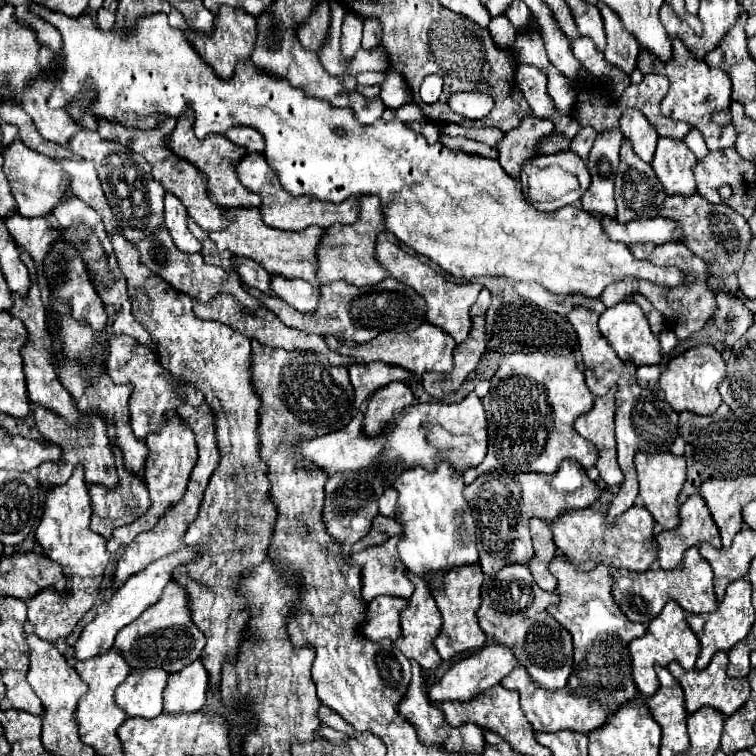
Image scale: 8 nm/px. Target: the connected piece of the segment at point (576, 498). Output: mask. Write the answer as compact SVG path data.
M564 460L554 474L516 474L516 472L488 472L478 476L464 488L464 498L470 508L480 512L478 550L480 566L486 576L494 576L508 564L528 564L534 558L528 522L540 518L554 522L566 510L582 510L592 506L600 498L602 490L588 478L586 470L572 460Z

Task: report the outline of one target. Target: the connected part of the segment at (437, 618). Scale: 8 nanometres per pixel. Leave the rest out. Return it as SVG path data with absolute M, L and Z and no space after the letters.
M410 576L410 582L416 586L416 590L408 600L408 608L402 612L402 618L400 618L402 636L394 642L394 646L398 650L402 650L410 660L416 660L424 670L436 670L442 664L442 658L438 656L438 652L434 648L434 638L442 630L442 614L436 606L436 600L432 598L430 588L426 588L426 584L422 584L422 580L418 580L418 576Z

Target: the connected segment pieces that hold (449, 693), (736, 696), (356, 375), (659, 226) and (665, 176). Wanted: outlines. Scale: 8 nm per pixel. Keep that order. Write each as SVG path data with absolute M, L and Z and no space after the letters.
M486 646L482 648L482 652L474 652L468 658L460 660L460 664L456 662L444 676L442 680L434 682L428 690L428 700L438 704L438 702L468 702L472 698L476 698L478 694L482 694L484 690L500 684L500 680L516 666L514 660L514 652L510 652L510 648L506 646Z
M716 652L712 662L708 664L708 668L704 670L694 670L694 672L686 672L678 662L668 664L668 670L678 678L684 694L686 694L686 710L692 714L696 710L700 710L702 706L712 706L716 710L720 710L724 716L732 716L750 696L750 684L746 678L730 678L728 672L728 656L726 652Z
M382 362L354 364L354 366L348 366L348 372L350 372L350 382L354 386L354 392L356 392L356 406L358 408L368 396L372 396L382 386L386 386L394 380L400 380L400 382L410 380L410 372L406 372L404 368L382 364Z
M600 216L604 232L610 236L610 240L618 240L624 244L636 244L636 242L652 242L656 246L680 240L680 232L676 230L676 224L668 218L650 218L650 220L630 220L626 224L618 222L612 216Z
M658 138L652 168L658 180L662 182L666 194L678 194L678 196L696 194L696 184L692 176L694 164L696 156L688 150L688 146L682 140Z

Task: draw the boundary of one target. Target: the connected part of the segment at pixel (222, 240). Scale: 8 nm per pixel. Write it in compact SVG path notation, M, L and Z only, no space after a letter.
M250 208L246 212L230 212L236 216L236 222L232 222L224 232L210 232L210 240L216 244L218 252L228 250L234 256L244 256L252 258L260 266L264 266L270 274L282 274L290 280L306 280L312 286L320 288L320 282L316 278L318 272L318 246L322 242L322 236L326 234L324 228L320 226L310 226L302 232L288 232L288 230L278 230L270 228L264 224L262 214L256 208Z

